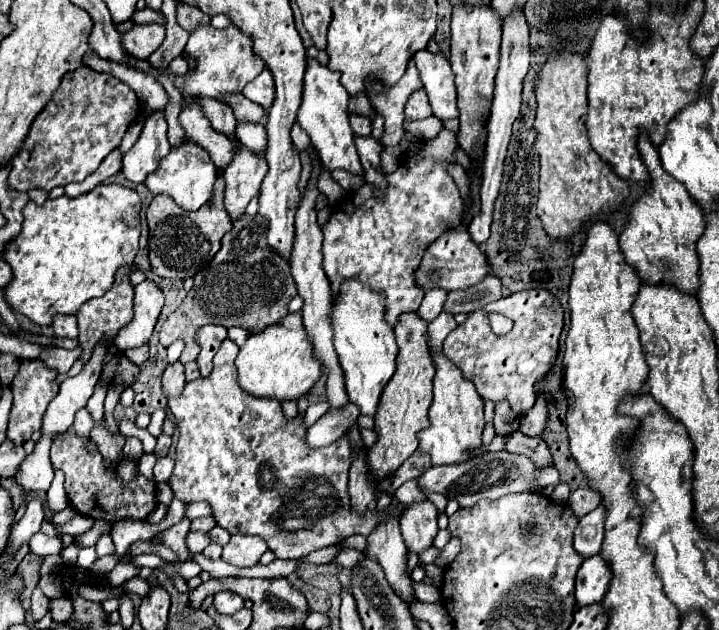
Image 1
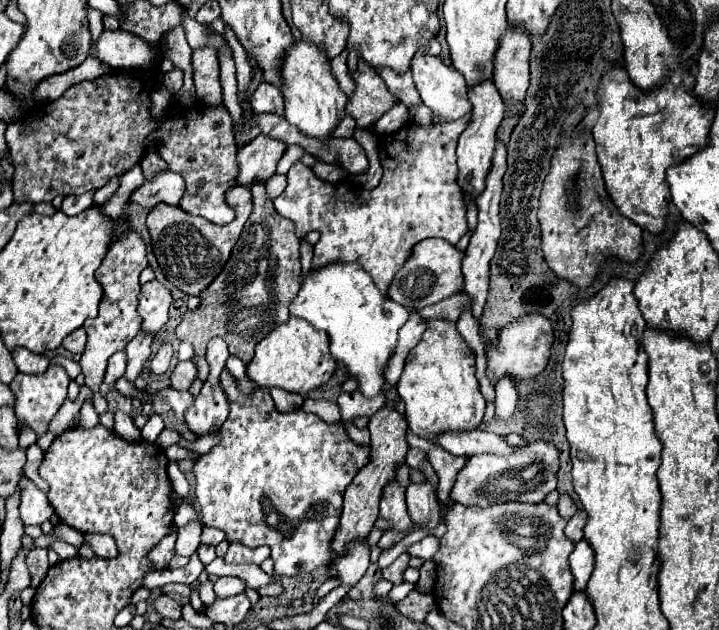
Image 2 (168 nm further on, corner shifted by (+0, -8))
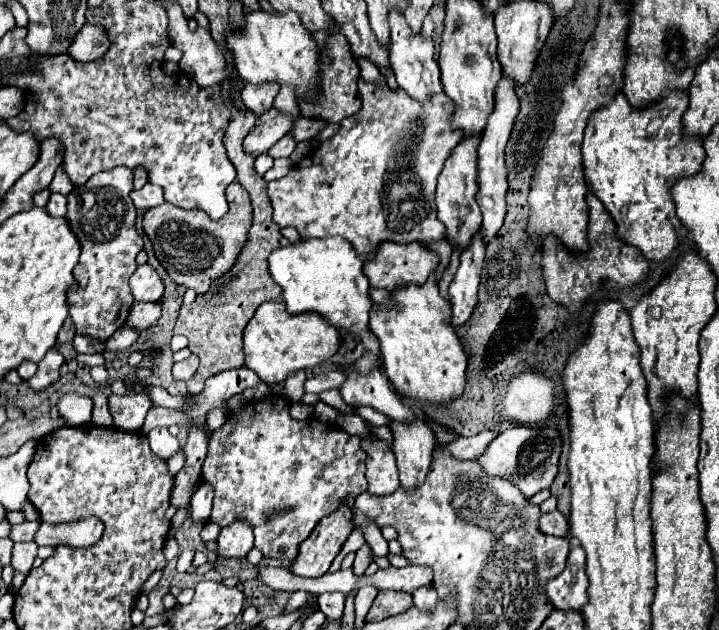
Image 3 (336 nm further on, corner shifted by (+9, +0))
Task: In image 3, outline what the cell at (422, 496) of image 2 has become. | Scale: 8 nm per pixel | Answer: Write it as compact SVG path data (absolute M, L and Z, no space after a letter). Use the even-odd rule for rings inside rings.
M394 422L392 430L396 464L400 470L400 486L414 490L426 480L436 440L432 436L432 430L422 422L410 426Z

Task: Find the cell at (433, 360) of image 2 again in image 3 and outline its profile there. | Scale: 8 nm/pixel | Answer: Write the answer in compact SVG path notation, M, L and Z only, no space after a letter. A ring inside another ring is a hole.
M432 274L424 286L410 284L402 290L394 290L392 298L392 310L374 306L370 316L370 328L380 340L388 380L404 398L428 404L454 402L466 388L468 358L450 324L450 302L438 294L436 276Z

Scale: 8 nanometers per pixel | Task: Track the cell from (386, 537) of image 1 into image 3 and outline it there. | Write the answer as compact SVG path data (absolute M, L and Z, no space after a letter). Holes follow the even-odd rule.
M362 438L362 446L368 452L366 460L368 490L376 496L390 496L400 486L394 452L382 440L372 442L370 438Z

